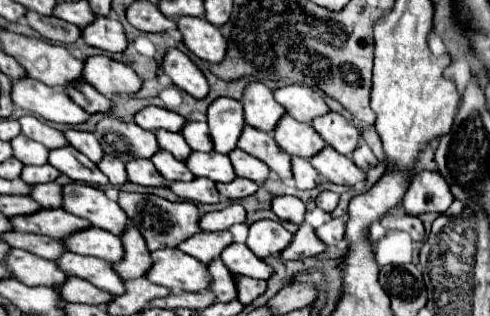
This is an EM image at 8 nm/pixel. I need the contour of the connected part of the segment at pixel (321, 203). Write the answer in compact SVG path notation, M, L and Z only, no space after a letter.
M322 191L316 199L316 205L324 211L332 211L336 205L338 205L338 195L332 193L332 191Z

